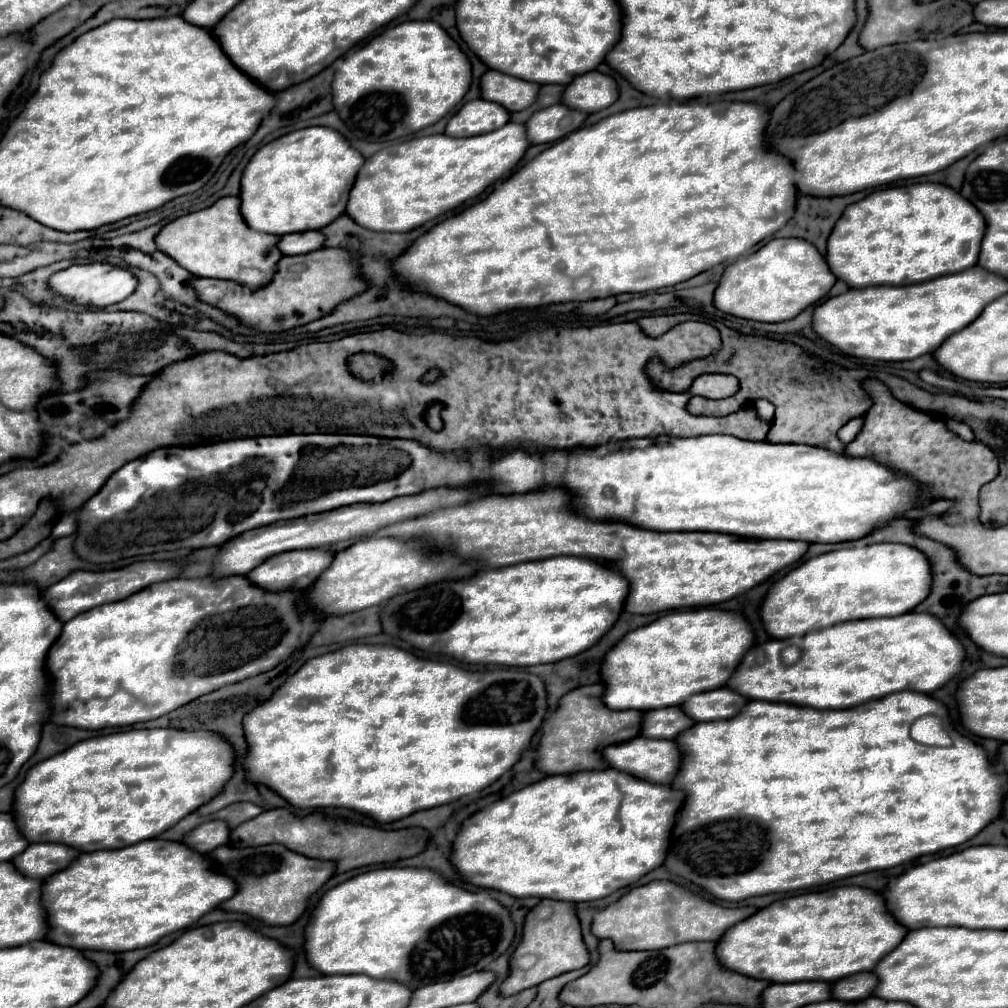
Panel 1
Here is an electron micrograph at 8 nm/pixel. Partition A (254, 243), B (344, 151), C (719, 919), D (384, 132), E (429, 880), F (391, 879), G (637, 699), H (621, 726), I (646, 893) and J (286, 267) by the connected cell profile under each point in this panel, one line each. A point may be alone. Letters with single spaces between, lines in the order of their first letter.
A
B
C I
D
E F
G
H
J

